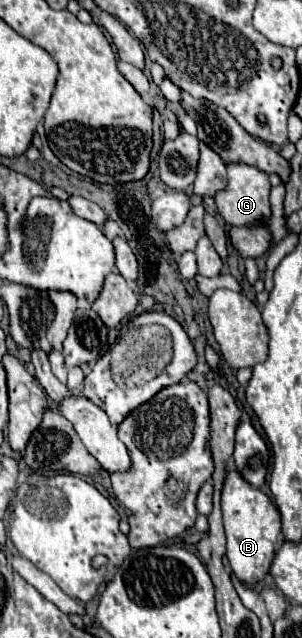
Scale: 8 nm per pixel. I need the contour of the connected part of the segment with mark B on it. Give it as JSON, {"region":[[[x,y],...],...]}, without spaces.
{"region":[[[230,470],[222,488],[222,512],[224,512],[224,530],[228,540],[228,560],[236,578],[244,584],[256,584],[266,578],[270,564],[276,556],[280,542],[280,514],[276,504],[260,490],[252,488],[242,480],[236,470]]]}

